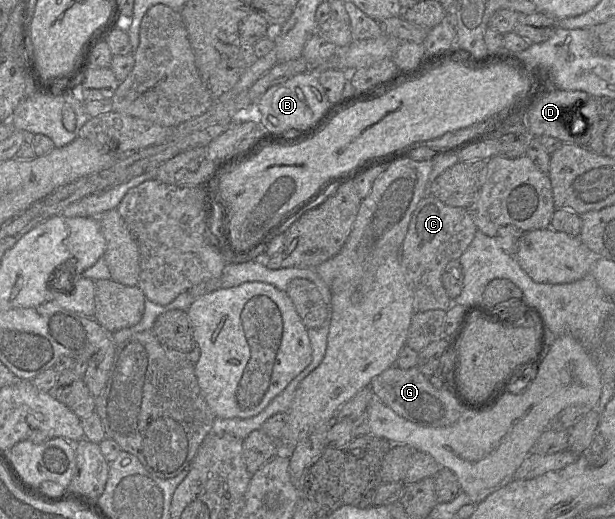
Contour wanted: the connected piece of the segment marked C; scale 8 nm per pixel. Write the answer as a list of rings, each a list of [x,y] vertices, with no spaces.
[[[431,195],[420,200],[400,250],[400,261],[413,295],[414,313],[436,309],[447,311],[452,306],[454,301],[447,295],[441,281],[442,272],[450,261],[460,258],[476,231],[467,209],[448,206]]]

